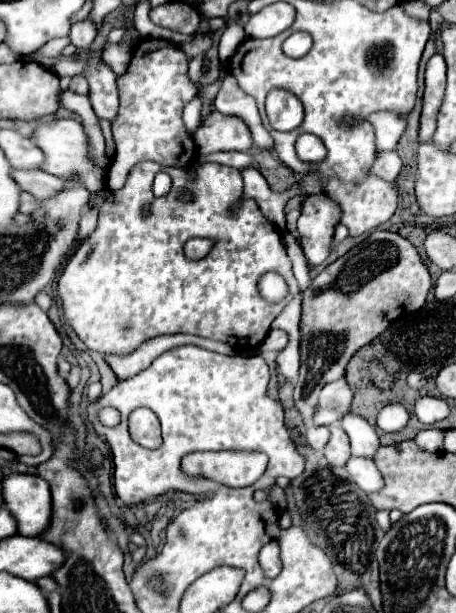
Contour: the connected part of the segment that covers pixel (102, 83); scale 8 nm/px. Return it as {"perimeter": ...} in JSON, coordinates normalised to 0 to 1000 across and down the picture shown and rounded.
{"perimeter":[[[132,93],[116,111],[132,126],[180,122],[197,137],[197,166],[215,192],[246,196],[259,183],[259,140],[254,121],[224,98],[167,98],[162,93]]]}

